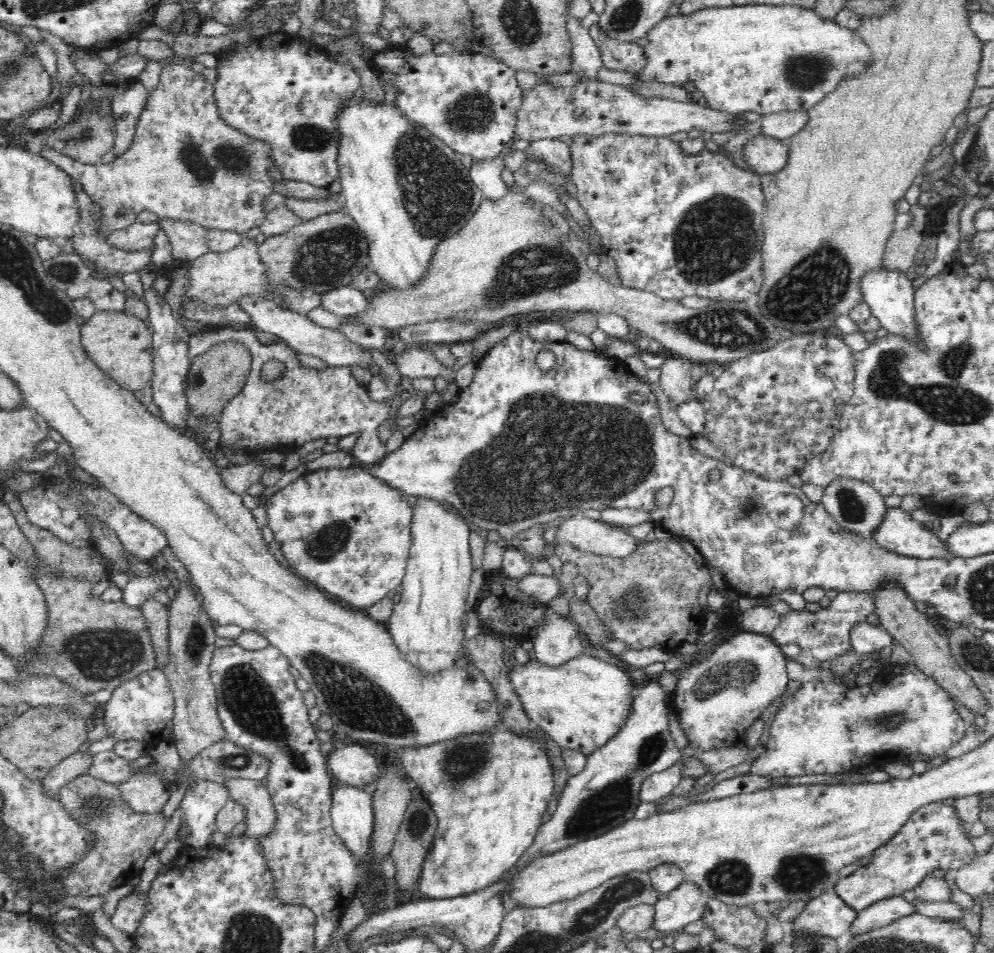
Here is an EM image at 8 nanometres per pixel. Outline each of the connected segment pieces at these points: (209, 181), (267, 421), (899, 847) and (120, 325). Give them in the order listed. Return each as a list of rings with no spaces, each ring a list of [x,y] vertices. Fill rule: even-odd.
[[[163,64],[159,78],[140,116],[134,143],[122,158],[105,161],[97,170],[92,164],[81,164],[46,145],[41,156],[80,180],[90,198],[102,205],[107,222],[101,228],[109,235],[134,224],[138,214],[144,210],[154,212],[160,221],[164,218],[184,220],[196,223],[205,230],[232,230],[242,236],[252,228],[259,228],[267,213],[263,200],[272,192],[271,184],[274,183],[268,174],[274,164],[270,159],[270,149],[264,143],[240,135],[220,119],[214,101],[214,85],[209,84],[202,73],[195,72],[188,64]]]
[[[228,327],[214,332],[200,332],[192,335],[189,340],[190,360],[207,351],[214,343],[228,339],[236,339],[242,341],[244,345],[248,345],[250,351],[252,351],[253,364],[248,382],[246,382],[244,388],[241,388],[240,393],[224,405],[220,414],[221,436],[219,444],[221,446],[227,446],[232,452],[242,450],[242,452],[250,452],[251,454],[252,452],[274,452],[274,450],[290,451],[311,440],[326,439],[328,436],[343,437],[356,434],[358,440],[350,450],[356,463],[367,464],[367,460],[380,460],[380,456],[384,456],[388,452],[384,441],[379,436],[378,428],[390,416],[394,416],[396,406],[391,401],[378,401],[370,398],[368,385],[359,383],[350,367],[329,367],[318,371],[308,368],[308,366],[302,366],[302,362],[298,360],[298,354],[292,350],[290,345],[286,345],[287,342],[284,339],[279,339],[273,344],[264,344],[256,338],[254,330],[250,327],[244,330],[235,330]],[[271,358],[284,362],[287,365],[287,372],[276,382],[264,382],[262,380],[262,368]]]
[[[932,801],[920,805],[890,840],[872,854],[868,864],[859,866],[845,878],[840,877],[833,891],[860,912],[875,902],[902,896],[905,890],[916,888],[934,870],[953,873],[970,864],[977,855],[969,827],[960,819],[954,804],[950,806],[946,801]]]
[[[97,311],[81,321],[81,343],[87,355],[122,388],[132,391],[144,388],[153,376],[153,334],[148,323],[134,315],[116,311]]]

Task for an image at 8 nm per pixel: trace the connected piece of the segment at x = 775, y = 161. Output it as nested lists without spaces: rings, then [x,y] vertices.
[[[762,133],[750,138],[741,148],[743,165],[761,175],[782,170],[788,162],[788,154],[787,141]]]

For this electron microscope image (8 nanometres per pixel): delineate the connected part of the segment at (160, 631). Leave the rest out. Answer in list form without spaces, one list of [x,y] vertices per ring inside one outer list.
[[[154,598],[149,599],[142,607],[146,621],[151,626],[151,638],[154,651],[156,651],[156,666],[162,668],[167,661],[168,632],[169,632],[169,608],[156,603]]]

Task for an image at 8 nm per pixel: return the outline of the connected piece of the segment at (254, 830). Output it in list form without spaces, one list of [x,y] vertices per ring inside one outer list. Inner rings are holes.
[[[230,778],[226,788],[232,799],[245,808],[246,835],[259,839],[268,836],[276,828],[276,805],[272,801],[270,791],[262,785],[262,781]]]

